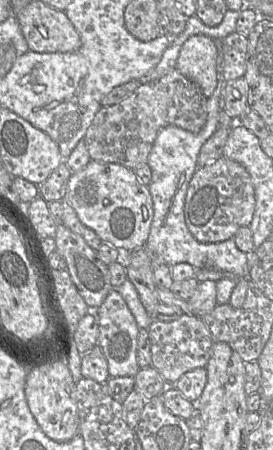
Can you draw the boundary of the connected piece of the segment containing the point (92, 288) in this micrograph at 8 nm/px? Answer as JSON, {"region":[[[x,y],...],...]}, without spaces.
{"region":[[[62,223],[57,225],[54,240],[56,245],[55,251],[64,258],[66,269],[77,291],[89,307],[98,308],[113,289],[108,265],[102,262],[98,252],[87,244],[82,235],[72,232]]]}

